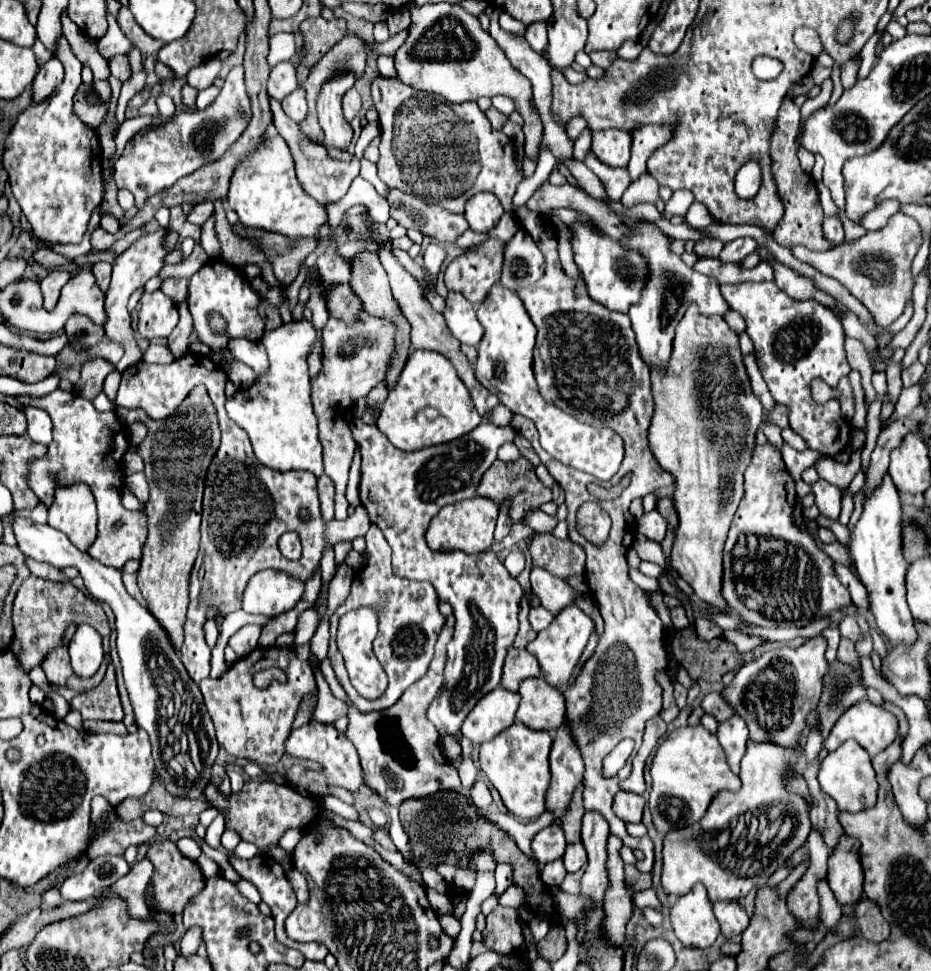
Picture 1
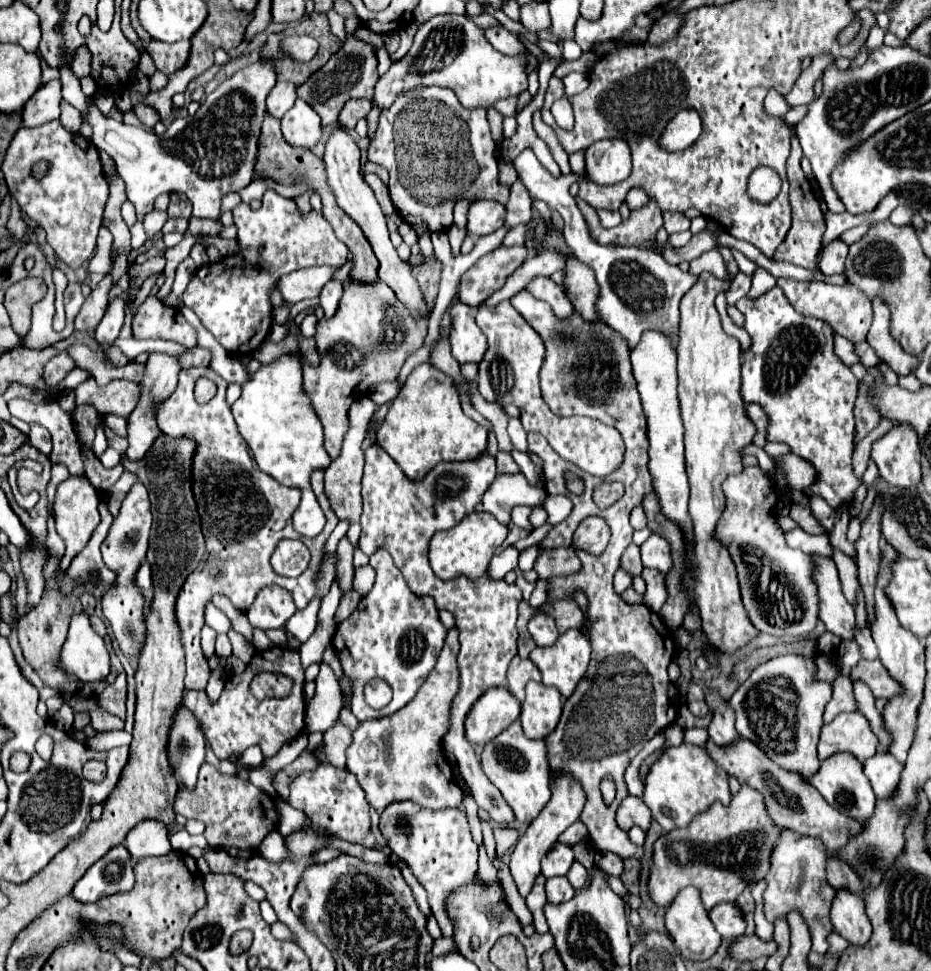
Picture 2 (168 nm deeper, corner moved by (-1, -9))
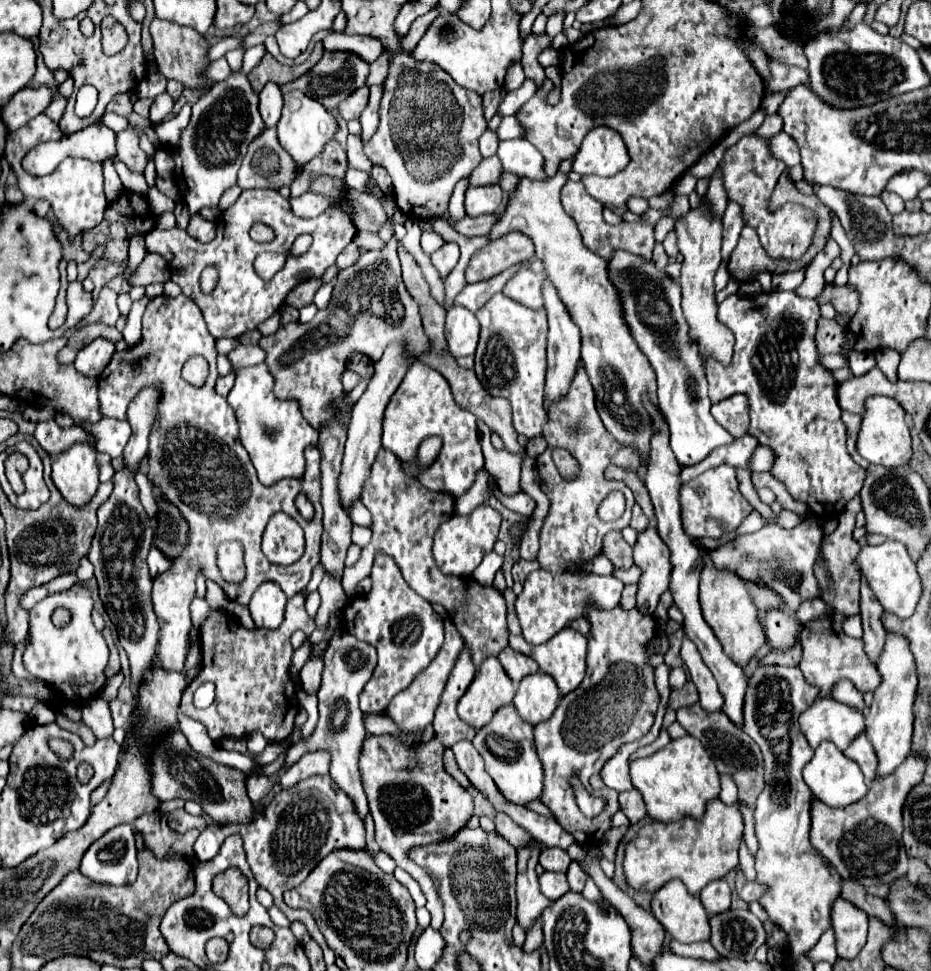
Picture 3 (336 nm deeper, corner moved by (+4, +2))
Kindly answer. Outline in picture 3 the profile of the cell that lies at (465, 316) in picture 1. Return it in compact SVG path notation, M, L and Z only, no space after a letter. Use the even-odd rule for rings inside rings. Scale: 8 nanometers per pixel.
M457 304L451 306L447 310L445 338L447 338L449 352L455 358L473 354L479 340L479 322L475 314L465 306L457 306Z

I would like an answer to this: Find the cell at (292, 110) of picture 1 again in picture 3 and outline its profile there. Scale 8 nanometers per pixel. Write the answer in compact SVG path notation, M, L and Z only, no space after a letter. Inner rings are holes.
M291 90L285 94L283 114L281 120L277 122L277 136L281 146L291 154L291 158L297 164L307 164L315 154L319 154L323 150L323 144L327 144L327 140L333 138L335 130L337 130L335 118L323 108L323 104L305 96L299 90Z

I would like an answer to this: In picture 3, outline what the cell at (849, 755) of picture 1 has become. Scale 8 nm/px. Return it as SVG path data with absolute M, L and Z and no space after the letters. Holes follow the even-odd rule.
M825 740L819 744L819 748L815 750L815 756L811 758L811 762L803 768L803 778L807 782L807 786L811 788L811 792L815 794L815 798L823 800L825 804L833 806L833 808L847 808L859 800L865 798L867 794L867 786L863 782L863 774L859 770L859 766L847 758L833 742Z

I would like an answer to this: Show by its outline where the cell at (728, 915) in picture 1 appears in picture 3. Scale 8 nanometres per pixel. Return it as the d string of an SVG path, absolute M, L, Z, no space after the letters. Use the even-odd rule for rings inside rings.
M719 880L715 884L707 884L707 888L703 888L703 892L701 892L701 902L703 902L709 916L727 912L731 908L729 884L725 880Z

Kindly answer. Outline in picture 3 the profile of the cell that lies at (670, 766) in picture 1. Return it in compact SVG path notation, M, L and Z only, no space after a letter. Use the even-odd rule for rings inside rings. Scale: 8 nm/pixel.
M689 734L671 740L649 758L631 762L631 782L641 792L647 814L657 822L673 822L683 816L701 818L705 802L719 796L719 772L701 742Z

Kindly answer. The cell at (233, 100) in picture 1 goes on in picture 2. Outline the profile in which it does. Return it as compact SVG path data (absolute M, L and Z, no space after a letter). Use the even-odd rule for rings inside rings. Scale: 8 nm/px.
M258 61L236 71L206 97L192 119L176 117L164 135L148 133L142 127L132 127L112 117L104 117L82 93L80 79L72 75L70 67L64 65L60 75L62 99L80 111L86 111L88 107L88 121L94 129L92 143L114 157L118 173L126 185L126 197L136 207L138 223L130 229L132 249L140 249L144 245L146 233L142 229L142 217L154 209L154 199L160 193L184 193L194 207L194 217L218 221L222 197L248 187L254 179L260 127L266 115L264 101L276 85L272 63Z

